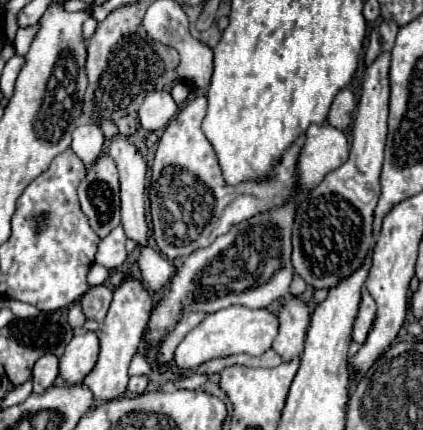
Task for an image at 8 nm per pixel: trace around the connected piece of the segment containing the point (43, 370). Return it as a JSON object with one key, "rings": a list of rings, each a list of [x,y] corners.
{"rings":[[[52,354],[42,356],[32,370],[32,384],[34,384],[34,394],[44,394],[56,380],[58,376],[58,358]]]}

